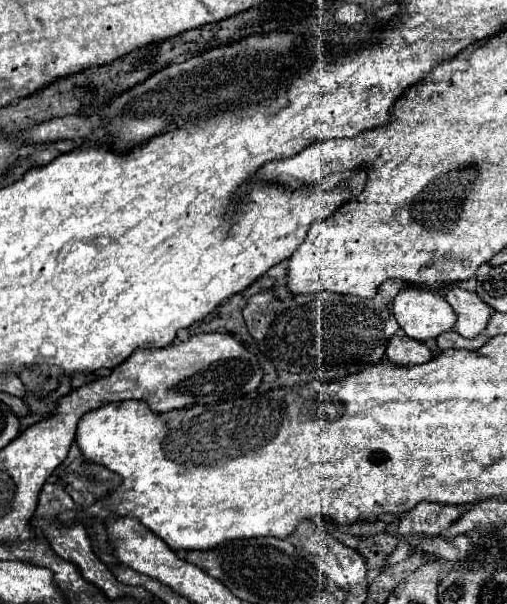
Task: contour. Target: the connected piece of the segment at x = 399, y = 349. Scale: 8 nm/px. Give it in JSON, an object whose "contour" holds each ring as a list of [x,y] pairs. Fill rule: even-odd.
{"contour":[[[395,334],[387,346],[387,358],[397,366],[415,366],[431,360],[431,350],[427,344],[407,338],[405,334]]]}

